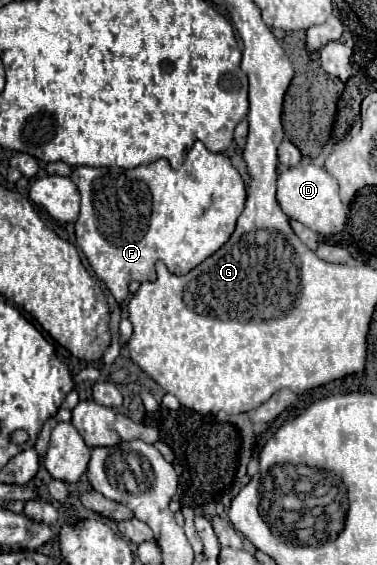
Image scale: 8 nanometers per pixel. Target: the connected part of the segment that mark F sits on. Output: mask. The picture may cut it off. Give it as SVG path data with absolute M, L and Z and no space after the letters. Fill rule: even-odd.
M195 141L179 169L173 169L167 159L157 159L133 169L73 167L71 179L81 191L81 211L75 221L75 243L117 303L127 297L127 285L131 279L139 283L155 279L157 259L163 259L171 273L185 275L221 249L235 231L237 217L243 213L247 199L245 183L239 171L231 165L231 159L223 153L209 151L201 141Z

